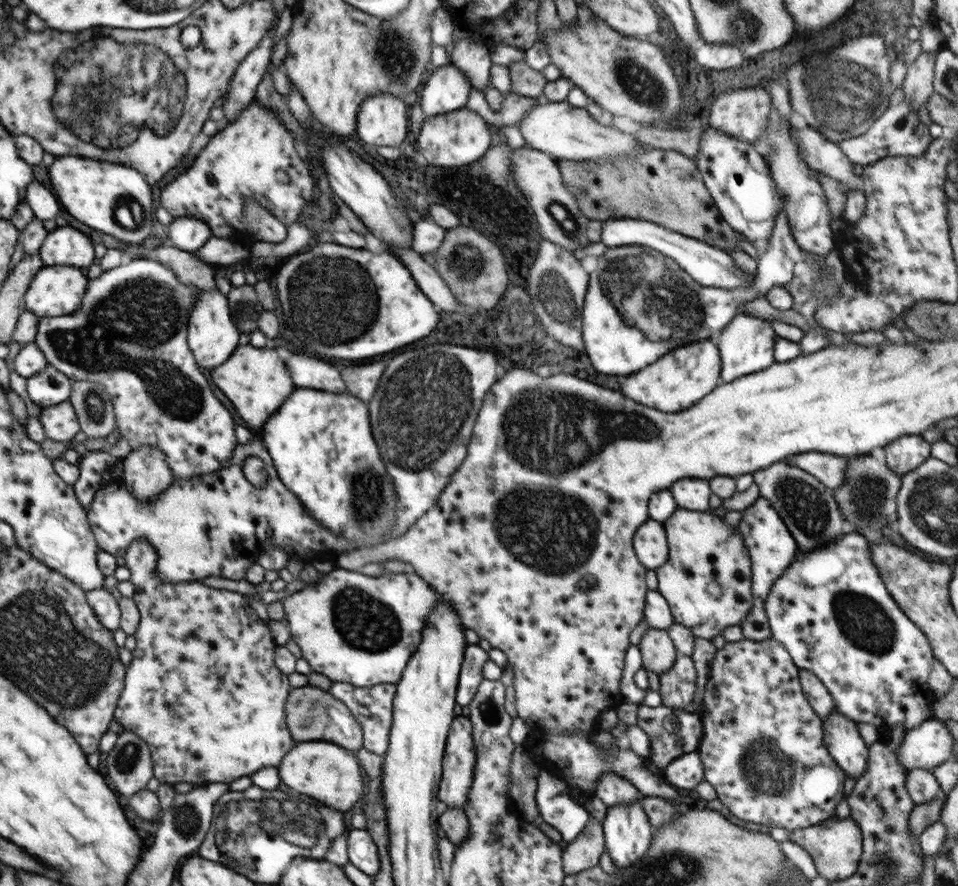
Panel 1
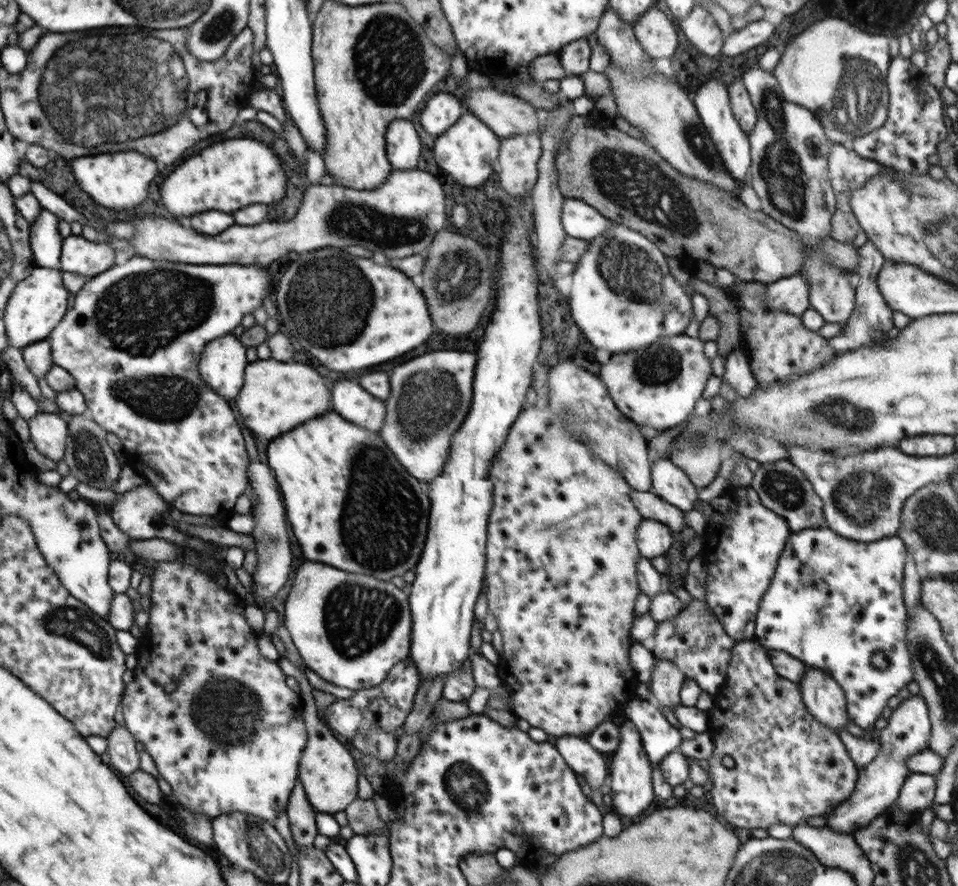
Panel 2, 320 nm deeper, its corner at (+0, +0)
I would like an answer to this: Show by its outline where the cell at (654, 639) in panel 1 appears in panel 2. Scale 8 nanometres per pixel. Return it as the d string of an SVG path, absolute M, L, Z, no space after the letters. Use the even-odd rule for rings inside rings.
M655 656L649 690L651 698L660 708L670 708L673 712L681 705L680 691L686 680L685 674L668 658Z

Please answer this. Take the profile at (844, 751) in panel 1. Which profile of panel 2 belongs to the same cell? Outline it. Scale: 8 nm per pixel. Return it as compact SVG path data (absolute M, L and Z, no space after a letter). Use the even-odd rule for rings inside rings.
M805 664L805 673L802 675L799 687L805 707L819 723L822 723L822 726L830 728L837 735L838 731L846 730L846 726L848 726L850 720L847 713L845 692L826 671L815 669Z

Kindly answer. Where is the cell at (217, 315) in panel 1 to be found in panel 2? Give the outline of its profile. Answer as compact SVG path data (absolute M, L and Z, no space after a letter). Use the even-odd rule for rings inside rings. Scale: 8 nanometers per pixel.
M233 333L216 337L206 344L198 364L204 382L222 399L235 401L244 386L246 347Z

